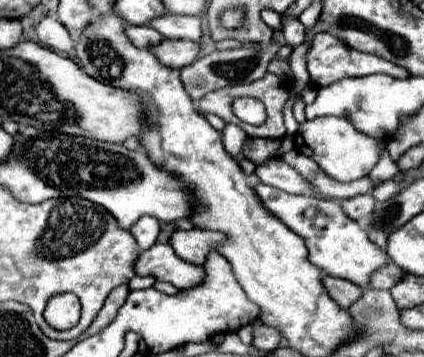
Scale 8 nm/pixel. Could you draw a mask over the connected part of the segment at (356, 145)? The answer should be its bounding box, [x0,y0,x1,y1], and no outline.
[294,117,380,183]

